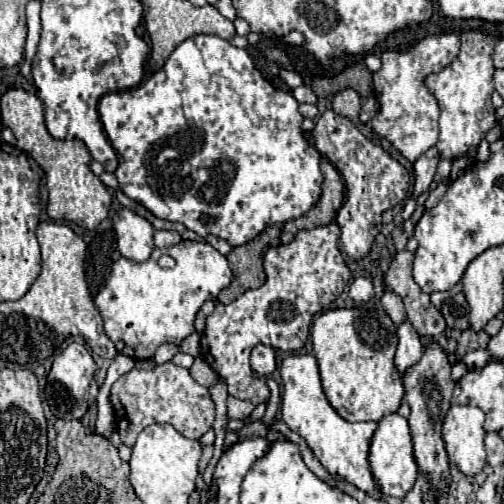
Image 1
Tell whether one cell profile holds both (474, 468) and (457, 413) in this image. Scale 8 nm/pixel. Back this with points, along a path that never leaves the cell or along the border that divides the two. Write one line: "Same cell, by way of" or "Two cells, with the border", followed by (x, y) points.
Same cell, by way of (475, 467)

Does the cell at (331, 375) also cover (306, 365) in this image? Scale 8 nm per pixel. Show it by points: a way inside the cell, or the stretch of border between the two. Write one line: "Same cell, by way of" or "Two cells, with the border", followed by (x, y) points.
Two cells, with the border (312, 353), (318, 362), (324, 393), (330, 405), (336, 410), (336, 413), (342, 419), (350, 421), (350, 423), (377, 422)

